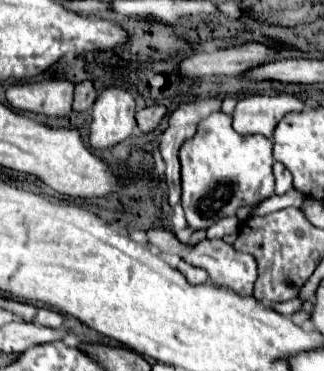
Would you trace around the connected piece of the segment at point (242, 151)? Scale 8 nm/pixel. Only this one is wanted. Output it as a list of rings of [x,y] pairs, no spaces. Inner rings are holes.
[[[222,110],[206,116],[192,138],[188,138],[180,148],[180,166],[182,166],[182,208],[186,212],[188,226],[192,230],[210,228],[226,216],[234,216],[240,206],[258,204],[274,194],[274,174],[272,174],[272,142],[260,134],[238,134],[232,128],[232,116]]]

